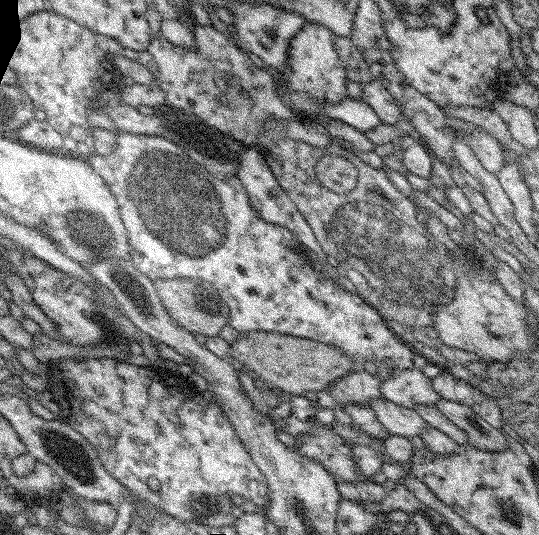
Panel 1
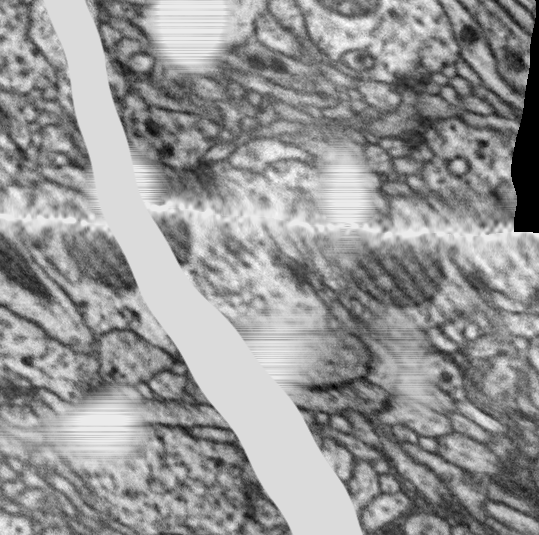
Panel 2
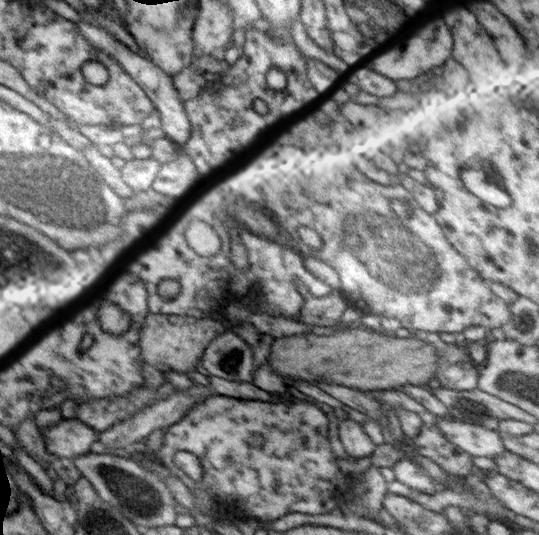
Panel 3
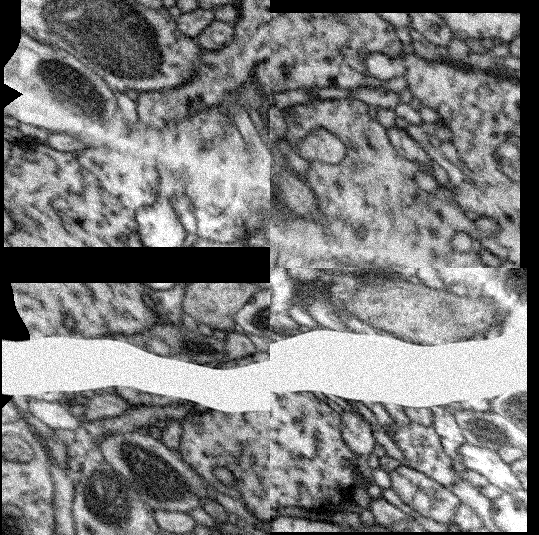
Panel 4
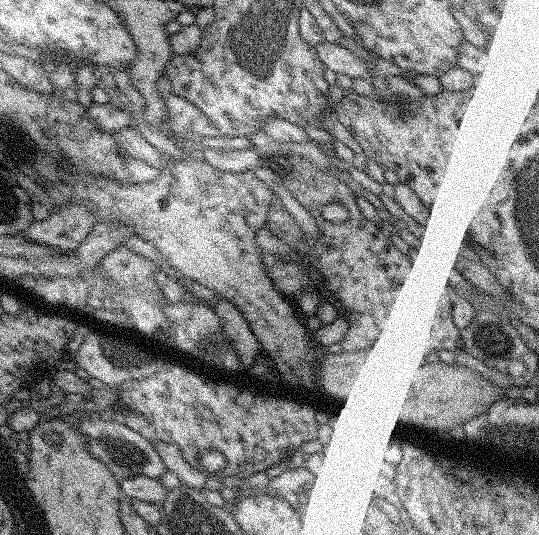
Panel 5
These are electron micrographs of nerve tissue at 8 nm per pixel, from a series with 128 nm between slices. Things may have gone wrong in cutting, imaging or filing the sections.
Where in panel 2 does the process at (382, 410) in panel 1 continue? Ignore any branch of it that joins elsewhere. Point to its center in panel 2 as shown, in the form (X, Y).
(427, 423)

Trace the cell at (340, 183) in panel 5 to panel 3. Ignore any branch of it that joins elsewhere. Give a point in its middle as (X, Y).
(385, 266)

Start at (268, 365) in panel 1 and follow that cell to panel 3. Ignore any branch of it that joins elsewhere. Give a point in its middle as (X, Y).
(367, 362)

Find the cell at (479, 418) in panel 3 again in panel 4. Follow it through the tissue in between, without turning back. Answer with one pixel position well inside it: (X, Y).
(488, 430)

